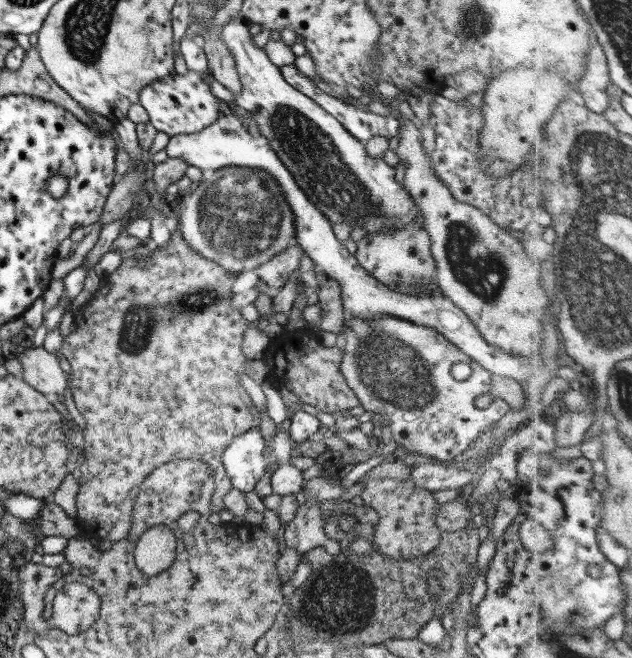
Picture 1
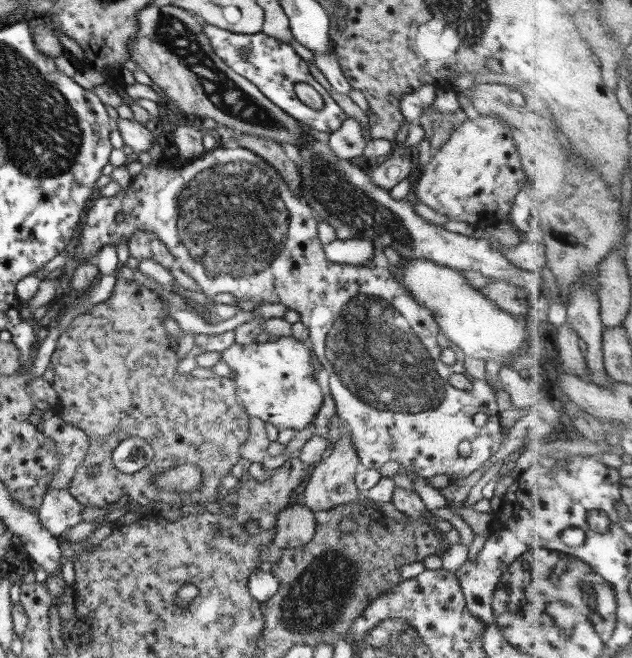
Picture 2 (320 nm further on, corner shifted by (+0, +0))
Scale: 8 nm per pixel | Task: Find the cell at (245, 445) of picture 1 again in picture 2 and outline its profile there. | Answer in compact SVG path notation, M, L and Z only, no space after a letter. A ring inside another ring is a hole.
M279 337L270 339L263 344L231 344L221 352L221 359L234 375L232 381L235 387L235 398L248 417L255 417L264 424L269 423L277 429L303 430L311 425L323 400L323 393L316 378L313 377L313 368L309 362L310 348L307 343L301 344L293 337Z

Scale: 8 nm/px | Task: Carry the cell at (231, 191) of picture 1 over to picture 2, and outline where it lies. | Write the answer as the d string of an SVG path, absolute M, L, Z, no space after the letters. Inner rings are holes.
M223 146L204 152L193 160L172 161L167 158L159 159L157 162L148 165L142 165L142 169L130 178L127 190L120 190L111 197L95 197L84 212L85 218L81 220L79 228L79 238L77 238L76 247L73 248L73 256L83 263L89 256L93 256L102 246L110 244L117 246L122 240L129 240L133 236L133 230L148 230L159 242L162 242L171 256L177 262L177 267L185 274L193 278L195 286L201 290L205 296L212 296L221 292L230 294L236 299L245 301L263 301L269 304L282 304L288 310L293 310L299 315L299 321L309 331L307 344L310 351L317 357L321 367L327 372L328 388L332 401L334 402L334 412L337 417L344 422L348 428L350 439L354 444L359 465L362 468L381 468L384 462L398 462L403 464L404 468L412 472L412 476L420 477L437 476L437 474L448 474L452 478L461 479L469 476L474 470L484 465L484 462L498 450L505 450L501 439L501 426L505 423L504 415L506 413L505 404L498 399L498 393L486 383L485 380L475 379L466 374L463 368L464 355L461 349L455 347L453 342L449 342L439 331L433 315L425 309L425 306L417 305L417 301L409 295L407 288L401 287L396 278L387 269L385 265L378 266L351 266L329 262L324 255L322 245L317 239L316 215L309 205L301 201L299 197L293 194L279 173L262 158L253 154L250 150L243 147ZM117 216L121 216L121 222L115 222ZM449 349L455 355L455 362L451 366L443 364L439 360L442 350ZM451 374L463 374L473 385L471 390L459 390L449 385L447 378ZM473 414L485 414L491 420L483 424L482 428L477 428L473 424Z

